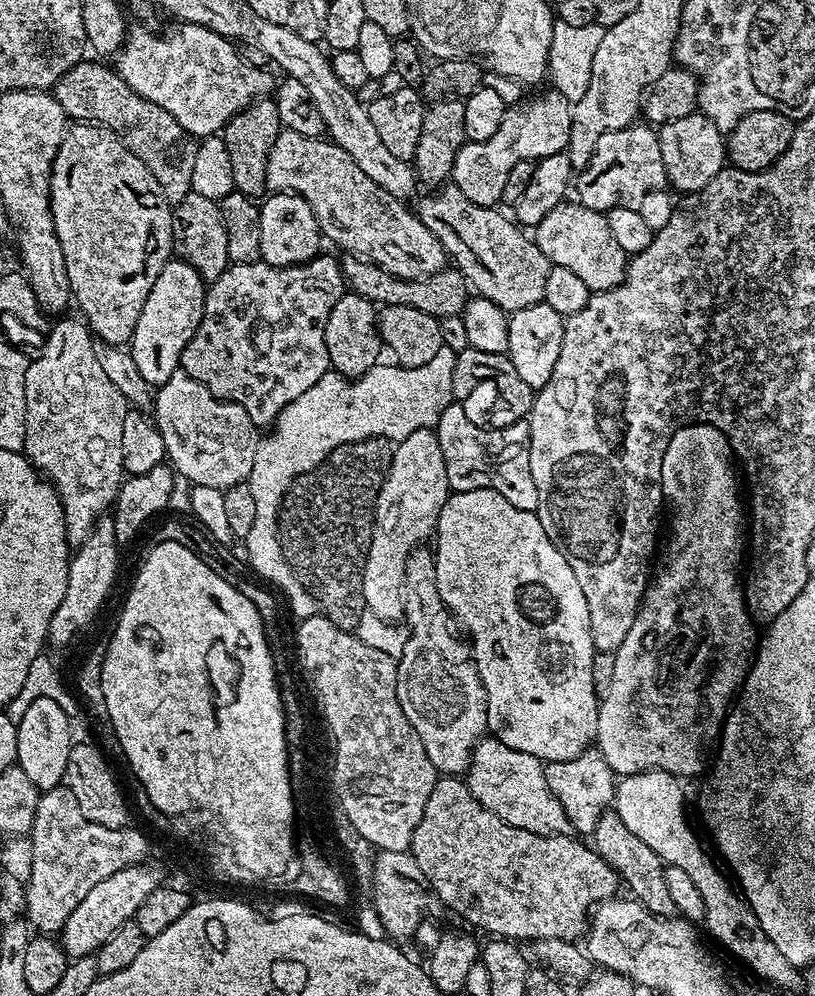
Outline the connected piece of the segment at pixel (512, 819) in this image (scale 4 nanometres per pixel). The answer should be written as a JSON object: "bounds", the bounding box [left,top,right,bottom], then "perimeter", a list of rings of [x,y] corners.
{"bounds":[466,738,569,836],"perimeter":[[[484,738],[472,752],[472,760],[468,763],[466,773],[466,783],[476,801],[486,810],[490,810],[490,814],[498,814],[502,822],[518,830],[530,830],[534,834],[562,836],[569,831],[568,819],[546,786],[544,769],[545,765],[538,758],[530,754],[522,754],[518,750],[510,750],[510,746],[506,746],[501,740]]]}

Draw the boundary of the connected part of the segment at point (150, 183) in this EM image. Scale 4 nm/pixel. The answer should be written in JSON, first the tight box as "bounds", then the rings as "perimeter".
{"bounds":[50,122,172,345],"perimeter":[[[76,122],[65,131],[62,146],[58,146],[56,157],[52,163],[50,174],[50,210],[54,218],[54,230],[58,234],[58,242],[62,246],[62,258],[66,258],[66,278],[70,278],[72,300],[80,307],[79,315],[88,326],[97,341],[105,344],[127,345],[134,334],[134,326],[138,326],[138,314],[142,314],[142,306],[146,306],[146,298],[154,287],[154,278],[162,274],[162,266],[166,266],[172,250],[172,208],[158,186],[158,178],[150,174],[146,162],[133,154],[108,128],[91,122]]]}

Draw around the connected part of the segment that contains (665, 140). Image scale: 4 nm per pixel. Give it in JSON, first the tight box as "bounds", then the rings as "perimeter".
{"bounds":[659,111,726,194],"perimeter":[[[699,111],[686,118],[674,118],[672,122],[659,125],[662,166],[668,176],[668,184],[676,187],[680,194],[697,192],[726,166],[726,150],[721,129],[714,126]]]}

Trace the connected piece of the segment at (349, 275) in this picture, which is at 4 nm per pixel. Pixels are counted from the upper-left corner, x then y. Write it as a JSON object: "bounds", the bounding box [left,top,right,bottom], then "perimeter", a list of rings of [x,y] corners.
{"bounds":[342,255,470,321],"perimeter":[[[349,255],[343,257],[342,267],[345,285],[377,306],[385,304],[414,306],[422,310],[422,314],[430,314],[441,321],[448,316],[461,315],[470,299],[470,285],[464,279],[460,269],[455,266],[445,266],[439,272],[430,274],[421,280],[403,280],[397,276],[391,276],[378,265]]]}

